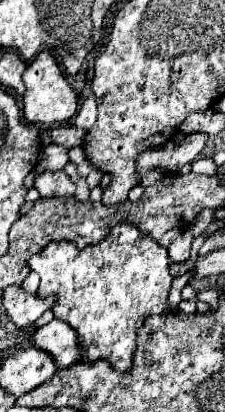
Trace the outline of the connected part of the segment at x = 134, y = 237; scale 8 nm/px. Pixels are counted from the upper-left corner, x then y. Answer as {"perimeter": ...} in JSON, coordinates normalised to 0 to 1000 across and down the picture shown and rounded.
{"perimeter":[[[520,539],[458,587],[351,607],[324,587],[227,587],[200,607],[129,626],[129,646],[173,665],[182,718],[244,714],[244,772],[298,782],[342,801],[369,840],[369,874],[422,879],[440,869],[564,903],[600,854],[609,801],[671,762],[724,762],[742,714],[760,699],[751,617],[662,568],[636,568],[573,539]]]}

